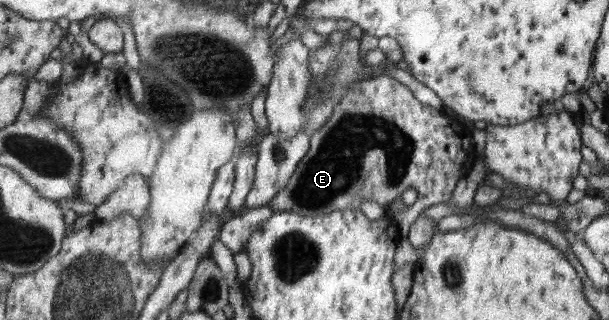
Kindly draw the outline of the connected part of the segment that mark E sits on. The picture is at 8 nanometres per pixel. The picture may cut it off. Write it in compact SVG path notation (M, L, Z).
M381 72L356 82L347 90L340 103L334 107L330 119L310 137L311 149L296 166L288 186L267 205L275 212L286 211L304 216L327 215L335 210L360 210L364 199L375 201L386 208L394 199L400 198L406 189L412 187L418 193L417 201L408 207L406 215L399 218L402 229L407 232L408 226L426 209L450 202L460 179L460 169L468 161L468 157L460 157L460 153L464 153L464 147L462 135L458 135L456 125L450 119L442 117L440 110L434 111L430 106L422 104L408 86Z

